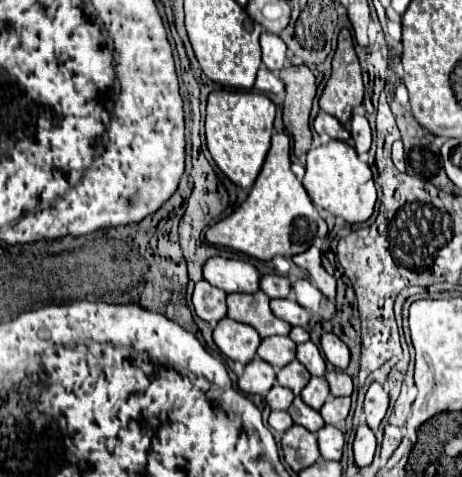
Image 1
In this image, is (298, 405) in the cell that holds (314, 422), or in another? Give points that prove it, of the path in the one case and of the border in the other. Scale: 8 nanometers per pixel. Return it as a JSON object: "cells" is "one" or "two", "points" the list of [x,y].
{"cells":"one","points":[[310,418]]}

